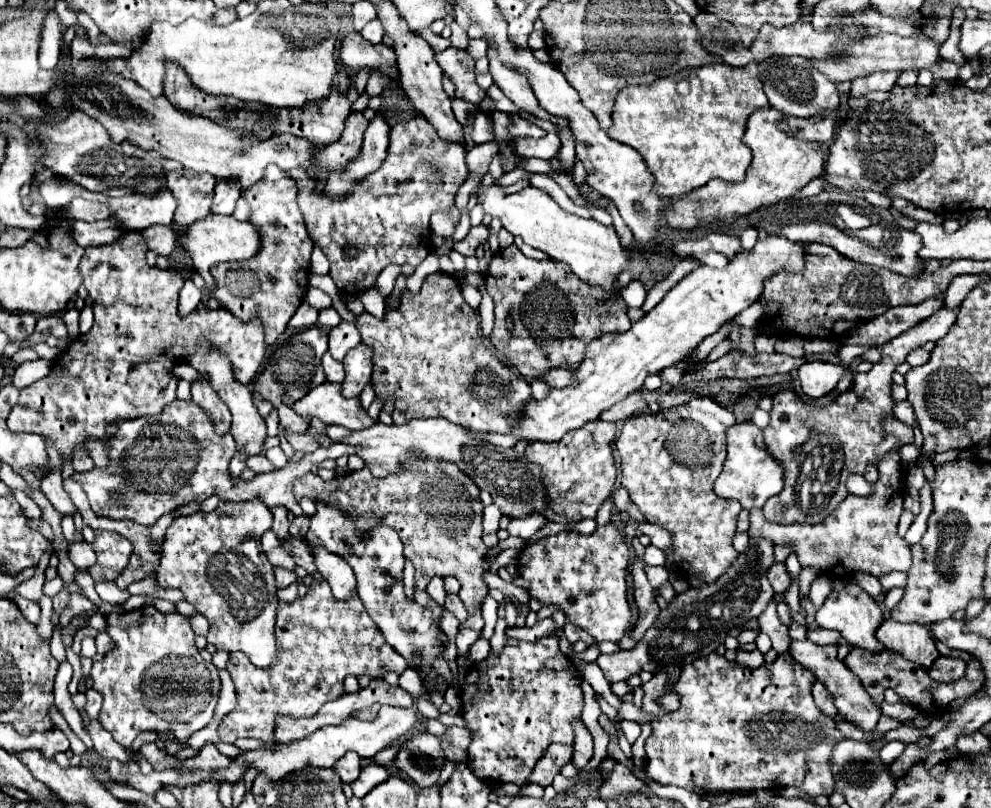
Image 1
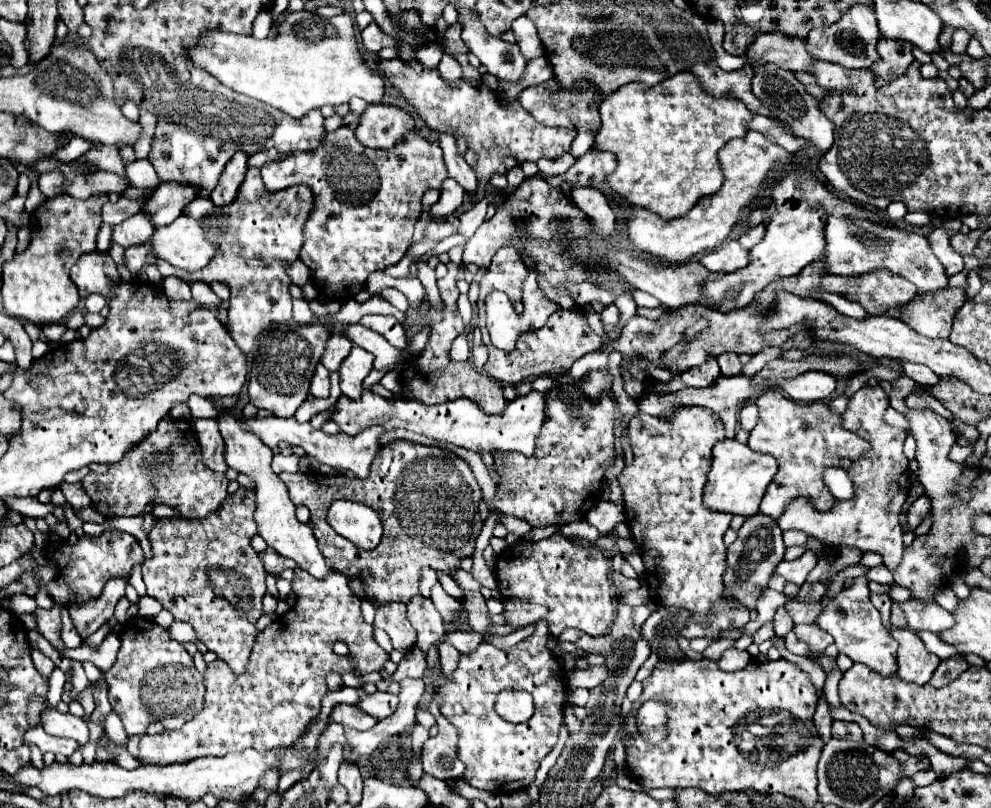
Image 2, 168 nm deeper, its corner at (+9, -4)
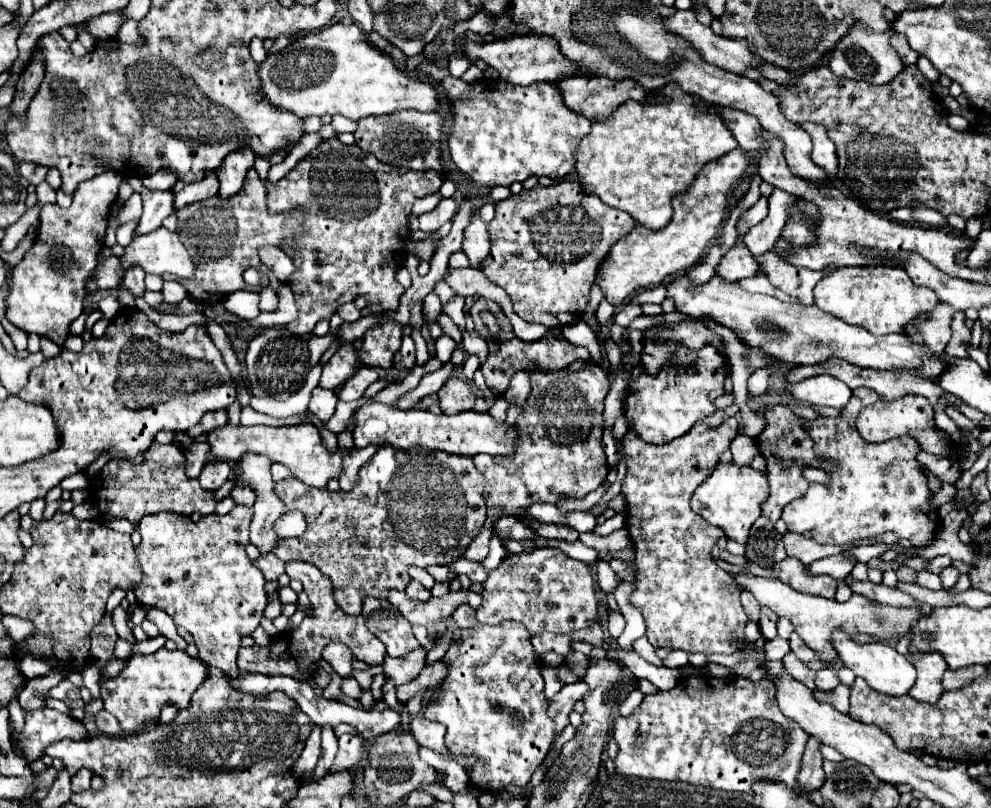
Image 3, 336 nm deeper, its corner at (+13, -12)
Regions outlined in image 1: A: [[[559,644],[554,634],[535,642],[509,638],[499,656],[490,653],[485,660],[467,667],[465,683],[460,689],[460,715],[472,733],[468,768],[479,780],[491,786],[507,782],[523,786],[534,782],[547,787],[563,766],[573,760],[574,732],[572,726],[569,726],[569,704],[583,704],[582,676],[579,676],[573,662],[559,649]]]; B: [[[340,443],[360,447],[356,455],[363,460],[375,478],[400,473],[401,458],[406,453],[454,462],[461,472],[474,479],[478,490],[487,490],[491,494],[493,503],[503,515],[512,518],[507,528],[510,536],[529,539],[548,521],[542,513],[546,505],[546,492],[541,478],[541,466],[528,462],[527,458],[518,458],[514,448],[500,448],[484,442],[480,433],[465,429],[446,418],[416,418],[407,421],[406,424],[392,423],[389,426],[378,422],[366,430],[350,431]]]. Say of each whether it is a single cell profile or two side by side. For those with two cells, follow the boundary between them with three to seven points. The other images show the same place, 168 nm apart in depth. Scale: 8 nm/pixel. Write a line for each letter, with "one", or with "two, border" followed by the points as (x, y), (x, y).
A: two, border (572, 745), (554, 742), (534, 765), (529, 781)
B: two, border (541, 513), (535, 511), (512, 519)

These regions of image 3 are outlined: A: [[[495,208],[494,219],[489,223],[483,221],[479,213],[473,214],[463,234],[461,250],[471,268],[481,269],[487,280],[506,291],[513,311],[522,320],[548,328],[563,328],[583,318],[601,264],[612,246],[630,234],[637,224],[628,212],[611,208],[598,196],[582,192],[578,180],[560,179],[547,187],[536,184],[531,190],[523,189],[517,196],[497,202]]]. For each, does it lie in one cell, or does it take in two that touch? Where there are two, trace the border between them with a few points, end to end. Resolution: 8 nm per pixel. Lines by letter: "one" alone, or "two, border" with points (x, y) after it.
A: two, border (488, 223), (490, 250), (481, 264), (481, 268)

